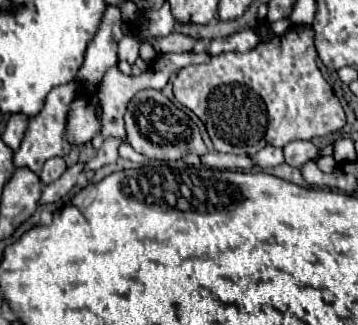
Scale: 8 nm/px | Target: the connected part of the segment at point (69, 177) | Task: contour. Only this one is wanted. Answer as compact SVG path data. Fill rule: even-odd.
M76 163L74 167L70 167L60 179L56 179L54 183L46 185L44 191L42 191L42 197L40 197L40 205L48 205L48 203L56 203L58 199L62 199L64 195L70 193L70 189L74 187L78 175L82 173L84 165L82 163Z

